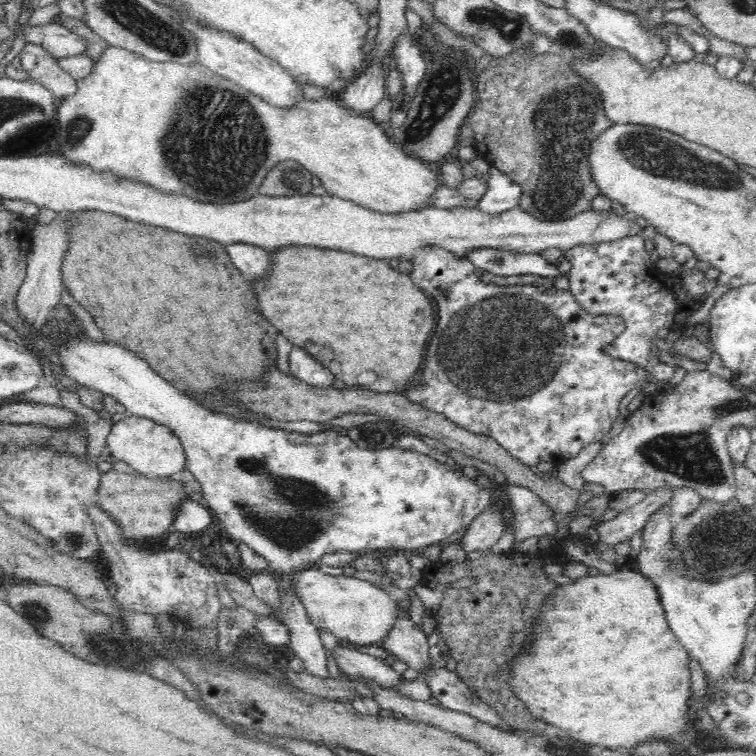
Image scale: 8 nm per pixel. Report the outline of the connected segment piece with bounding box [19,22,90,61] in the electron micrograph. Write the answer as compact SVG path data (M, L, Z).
M52 22L36 26L26 25L19 32L24 35L26 42L43 46L57 61L68 56L84 55L90 46L90 42L80 34Z

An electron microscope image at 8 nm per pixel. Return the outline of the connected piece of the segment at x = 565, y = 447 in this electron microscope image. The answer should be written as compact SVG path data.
M437 246L418 250L412 263L414 263L414 272L410 274L410 277L418 288L428 292L436 300L439 319L435 329L436 332L434 332L428 346L425 367L421 371L422 376L419 382L406 389L404 394L408 399L420 403L451 420L459 428L468 430L473 434L484 434L486 437L494 438L512 458L515 458L521 464L533 469L540 462L550 462L550 464L560 466L569 458L575 457L581 451L581 448L584 448L584 445L590 444L596 439L600 440L608 434L609 430L612 430L612 424L616 422L616 418L620 414L620 404L622 404L624 396L630 390L637 388L640 380L650 380L652 378L650 371L644 370L635 364L618 360L605 351L606 346L610 346L610 343L614 342L614 339L624 332L626 328L624 319L620 315L614 314L593 315L578 304L570 290L558 290L558 288L553 287L542 294L533 285L502 286L483 282L480 277L476 276L475 266L470 259L466 257L458 258L455 254L437 248Z

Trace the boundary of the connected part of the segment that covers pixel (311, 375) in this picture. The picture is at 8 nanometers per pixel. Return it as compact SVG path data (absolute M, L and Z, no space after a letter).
M294 348L288 356L288 364L290 364L290 372L305 383L322 388L334 383L334 373L317 361L307 350Z

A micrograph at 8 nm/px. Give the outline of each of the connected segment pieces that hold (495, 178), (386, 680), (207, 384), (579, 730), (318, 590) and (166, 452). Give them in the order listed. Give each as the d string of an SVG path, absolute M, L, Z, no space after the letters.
M490 165L490 170L487 173L490 175L490 179L487 182L489 188L484 197L478 200L477 208L487 214L500 214L506 212L506 210L513 210L519 207L523 196L523 189L496 166Z
M340 644L334 646L332 658L344 675L370 677L378 682L378 685L387 689L398 686L403 678L402 674L392 670L391 666L384 663L384 660L362 654L357 649L346 648Z
M88 212L90 214L74 226L74 246L62 264L63 285L77 302L88 308L106 338L112 344L134 352L138 358L144 358L160 376L174 378L168 382L204 408L216 414L228 414L238 422L274 426L275 418L254 412L244 402L244 394L238 394L238 386L242 386L242 390L244 384L268 388L270 372L278 370L278 354L274 354L274 346L278 346L278 330L256 310L250 284L246 284L244 275L230 259L226 245L214 239L128 222L114 214Z
M631 569L617 570L613 574L599 574L596 576L587 575L564 585L559 585L558 590L541 604L540 612L540 634L538 634L538 650L530 654L530 658L522 658L524 652L520 652L514 665L511 665L512 676L509 682L513 684L515 694L526 704L526 707L532 711L534 717L544 719L555 728L566 731L568 735L589 745L600 744L606 749L626 748L631 749L640 746L642 742L652 742L659 740L665 744L673 754L680 755L690 749L691 742L686 737L688 724L692 721L693 710L693 689L690 682L690 656L686 649L682 650L680 642L676 640L674 632L670 630L664 604L660 599L660 593L656 584L640 571L635 572Z
M313 567L304 570L304 572L298 572L290 585L302 597L310 621L318 628L328 629L333 636L338 637L340 640L348 641L358 646L380 644L380 642L384 641L393 632L393 628L398 625L399 602L392 600L386 590L383 590L370 581L358 579L357 575L344 576L342 573L339 576L331 576Z
M128 414L115 422L107 437L107 446L113 458L125 462L137 474L155 479L158 477L176 477L185 467L185 450L178 435L165 424L159 424L144 415Z

